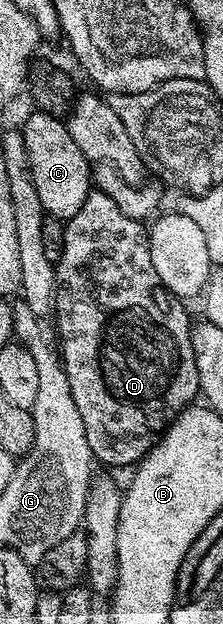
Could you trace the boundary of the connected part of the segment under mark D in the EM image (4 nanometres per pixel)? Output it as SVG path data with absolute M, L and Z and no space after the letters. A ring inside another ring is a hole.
M99 190L89 192L86 202L82 202L82 210L67 220L64 226L64 245L62 258L56 266L56 316L55 331L58 333L58 351L64 362L64 369L70 382L70 394L74 394L74 406L78 406L78 414L82 414L82 426L86 426L86 442L90 446L93 457L112 468L135 466L148 455L157 440L168 430L168 425L193 403L195 396L201 395L198 382L198 366L194 362L194 346L192 345L193 321L188 320L188 312L181 301L165 288L162 278L158 278L158 270L154 270L154 258L150 258L150 242L148 228L143 223L118 210L114 198L110 194L102 194Z

